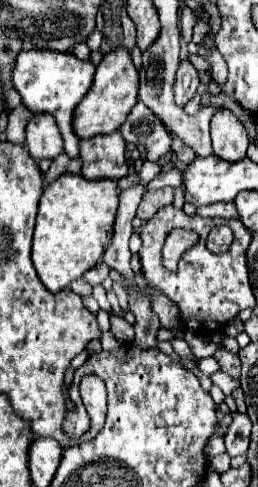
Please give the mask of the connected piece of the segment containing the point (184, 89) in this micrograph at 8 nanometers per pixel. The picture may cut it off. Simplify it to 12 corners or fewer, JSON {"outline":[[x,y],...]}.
{"outline":[[182,61],[176,73],[176,105],[184,107],[198,91],[198,71]]}

